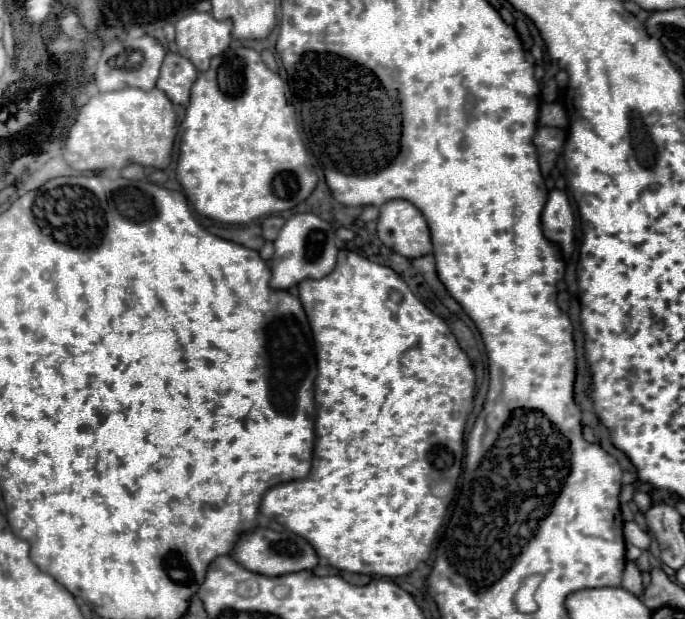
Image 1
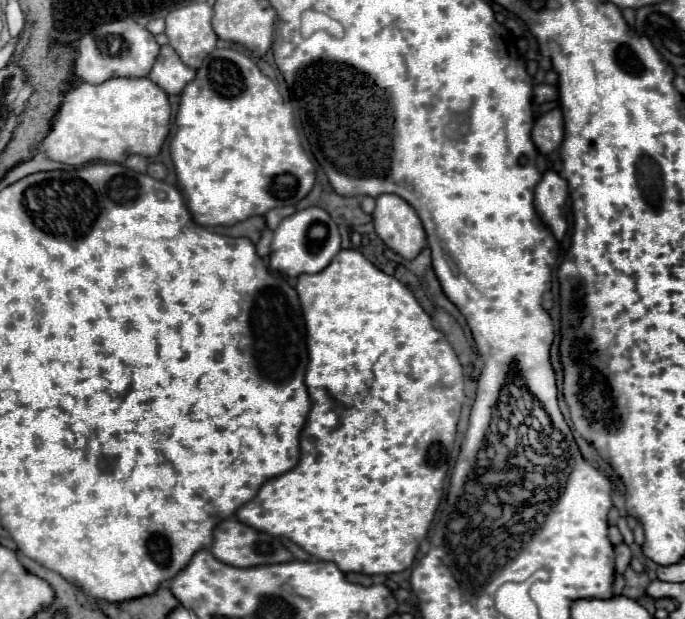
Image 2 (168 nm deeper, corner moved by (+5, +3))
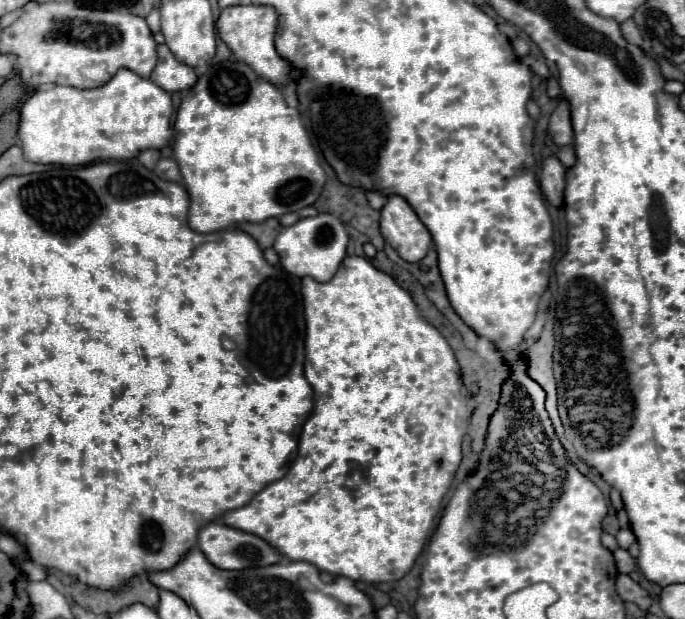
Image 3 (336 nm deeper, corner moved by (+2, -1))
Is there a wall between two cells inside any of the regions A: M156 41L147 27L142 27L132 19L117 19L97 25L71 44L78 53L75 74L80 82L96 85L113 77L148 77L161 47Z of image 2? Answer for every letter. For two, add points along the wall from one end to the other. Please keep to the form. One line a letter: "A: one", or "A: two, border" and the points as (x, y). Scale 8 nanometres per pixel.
A: one

